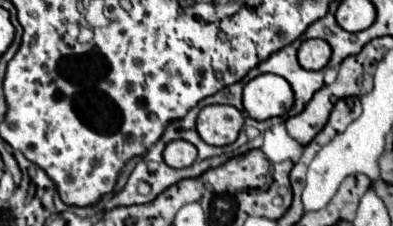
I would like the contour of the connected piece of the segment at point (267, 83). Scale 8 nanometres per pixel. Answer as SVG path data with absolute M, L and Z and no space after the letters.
M258 75L244 85L244 109L256 121L284 117L294 105L294 91L278 75Z

